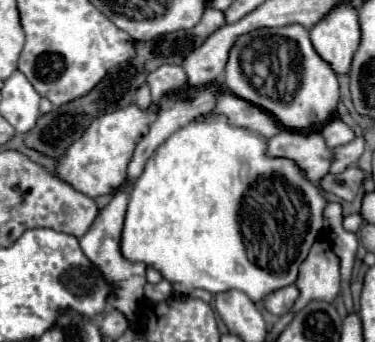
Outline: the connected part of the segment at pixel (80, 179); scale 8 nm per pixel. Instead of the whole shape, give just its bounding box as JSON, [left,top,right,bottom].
[55,102,157,198]

